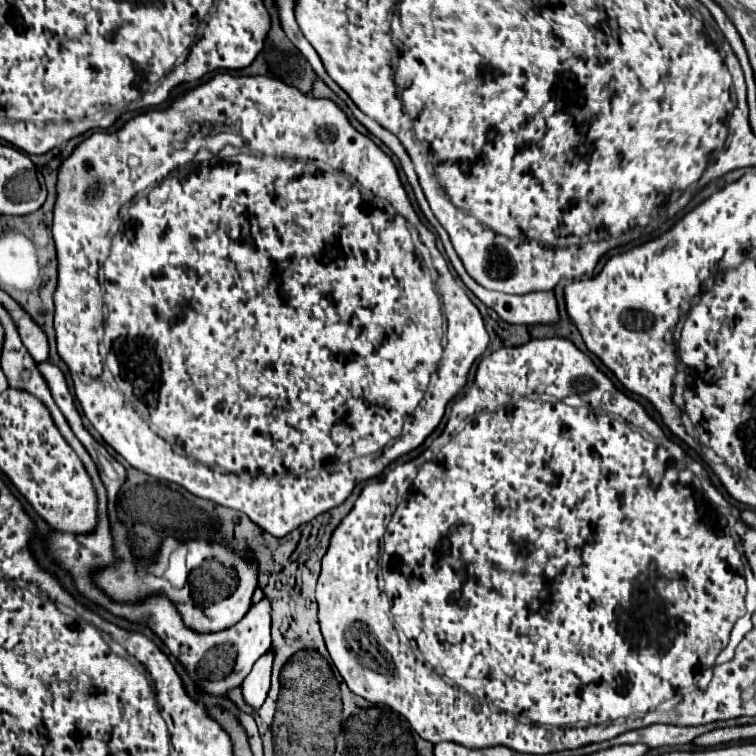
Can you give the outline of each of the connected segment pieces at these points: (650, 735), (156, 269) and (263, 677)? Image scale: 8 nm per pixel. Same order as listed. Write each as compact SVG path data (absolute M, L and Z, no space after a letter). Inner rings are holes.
M714 722L714 724L706 724L706 726L672 726L672 724L652 724L648 728L640 728L640 730L632 730L632 732L624 732L620 736L616 736L614 740L610 740L612 746L616 744L648 744L650 748L660 748L660 746L678 746L678 744L688 744L692 742L696 736L714 730L714 728L722 728L728 726L726 722Z
M220 72L206 84L200 84L198 88L178 96L166 110L140 114L128 120L118 132L94 132L62 162L56 190L58 200L52 224L58 252L54 330L58 354L70 368L74 392L84 410L84 416L100 432L102 440L110 444L122 458L126 458L132 468L160 480L164 478L176 482L188 492L194 492L196 496L212 500L220 506L240 510L272 536L286 536L300 524L306 524L318 514L336 508L350 496L358 482L378 476L392 460L418 448L440 424L448 400L452 400L460 386L466 384L470 366L488 346L488 332L478 308L450 274L448 264L436 246L434 233L418 220L402 188L394 162L368 136L360 134L332 100L306 96L298 88L288 86L276 78L234 78L226 72ZM194 124L200 126L198 132L192 132ZM226 144L248 146L256 154L236 156L234 162L192 162L198 150L218 154ZM96 186L100 188L100 194L88 196L88 192ZM136 196L138 202L134 214L134 210L129 208ZM442 304L448 324L448 342L444 352L440 346ZM134 338L140 338L138 358L130 358L128 368L126 364L121 365L118 374L118 352L128 352L126 348L134 348ZM422 406L424 412L416 414L416 410Z
M266 652L260 660L256 660L252 672L242 682L244 700L254 708L260 708L264 704L266 694L270 690L270 674L272 674L272 660L274 660L272 656L274 652Z

